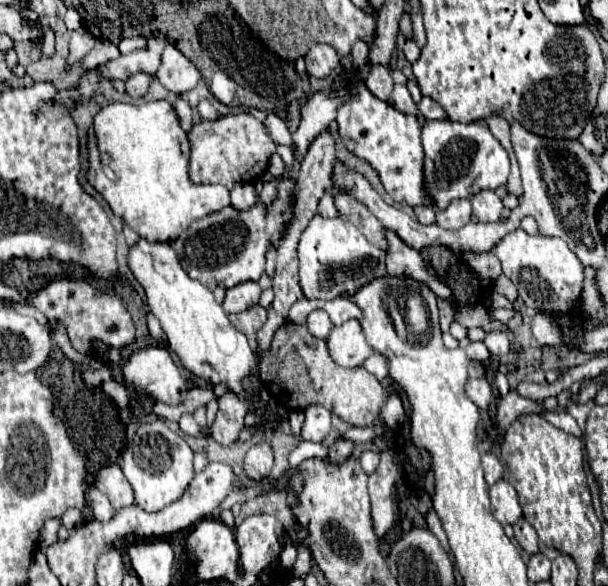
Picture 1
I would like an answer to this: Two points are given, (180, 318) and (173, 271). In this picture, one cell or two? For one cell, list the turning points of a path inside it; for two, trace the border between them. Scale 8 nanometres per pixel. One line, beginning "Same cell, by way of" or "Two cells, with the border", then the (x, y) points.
Same cell, by way of (180, 274)

